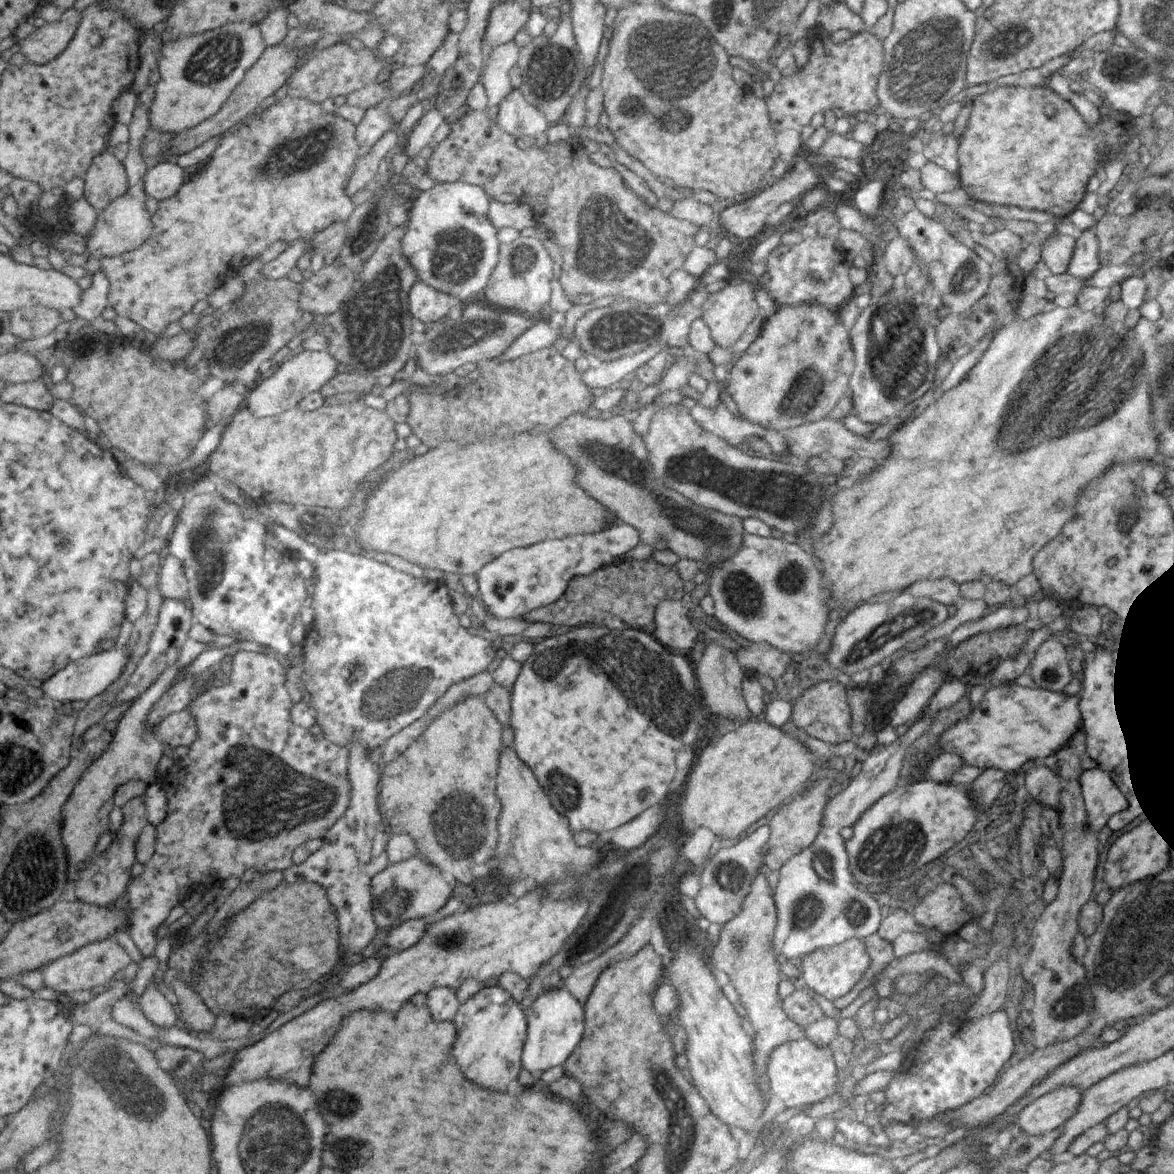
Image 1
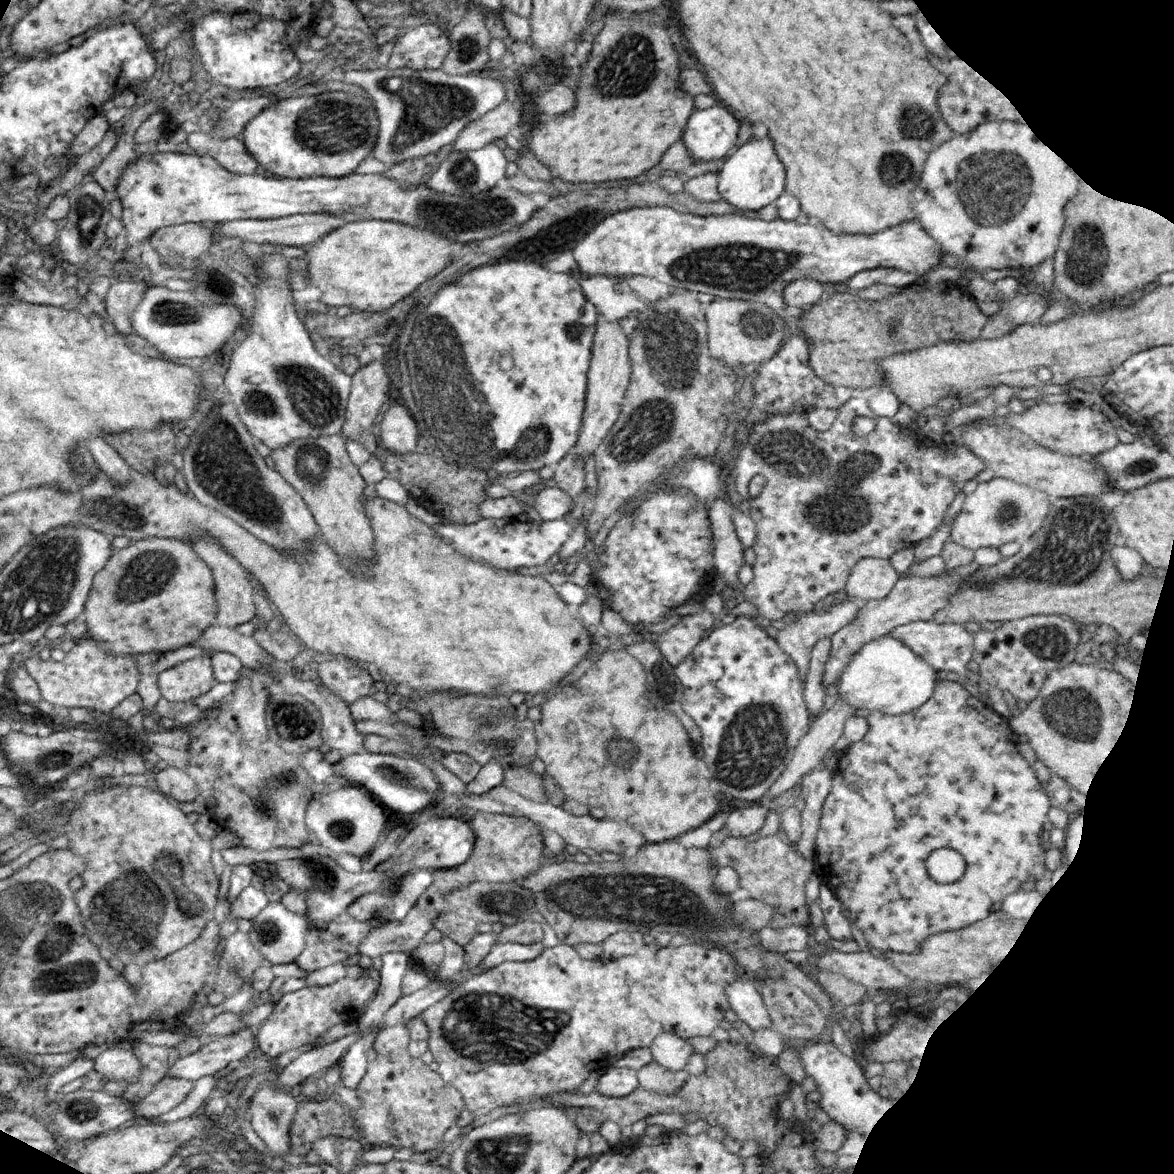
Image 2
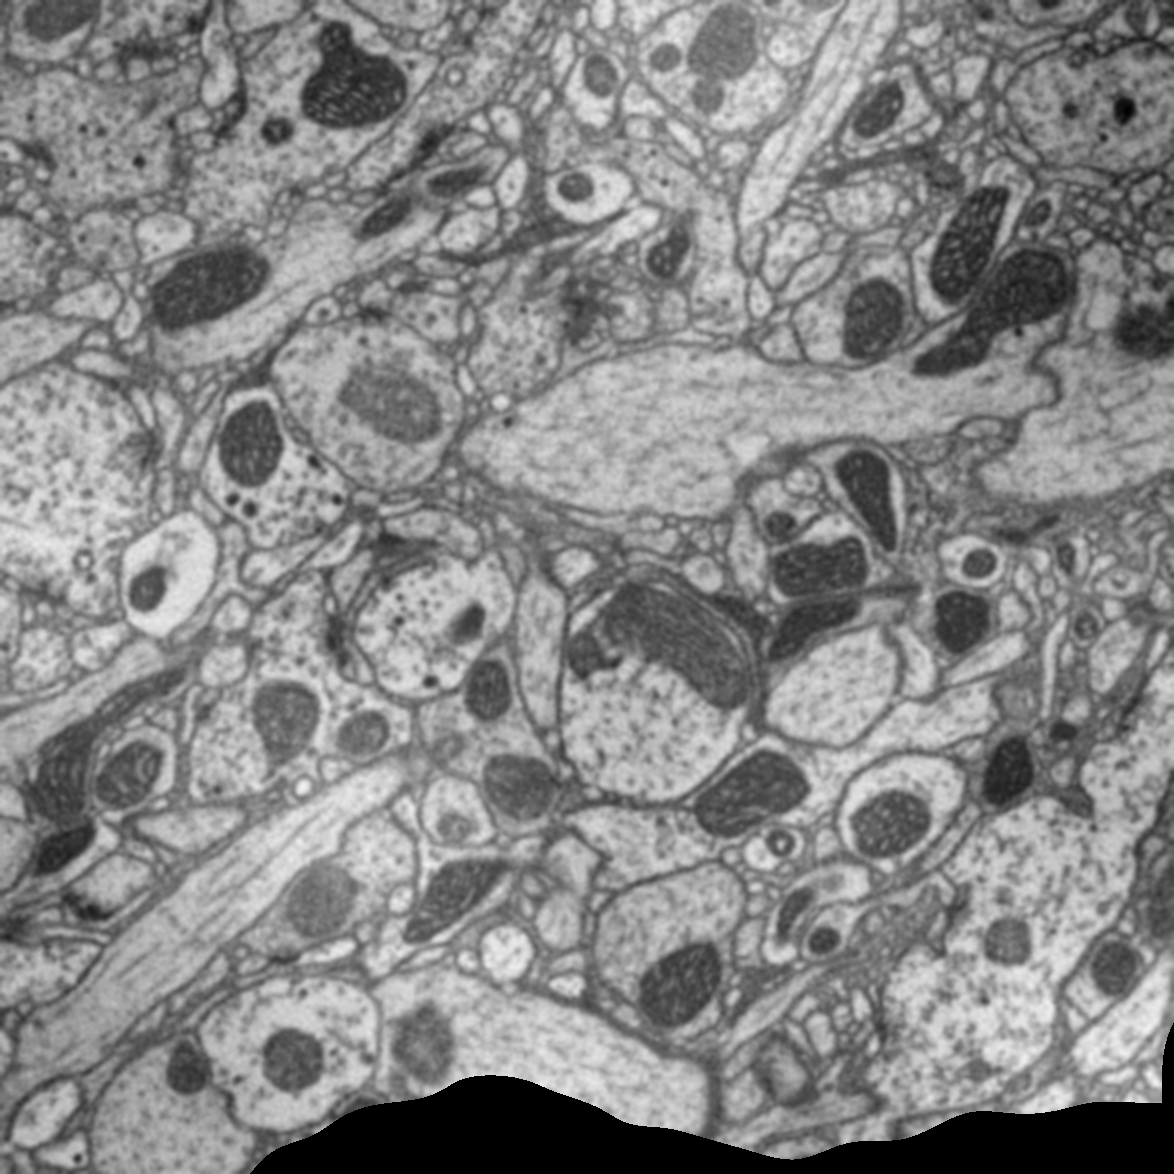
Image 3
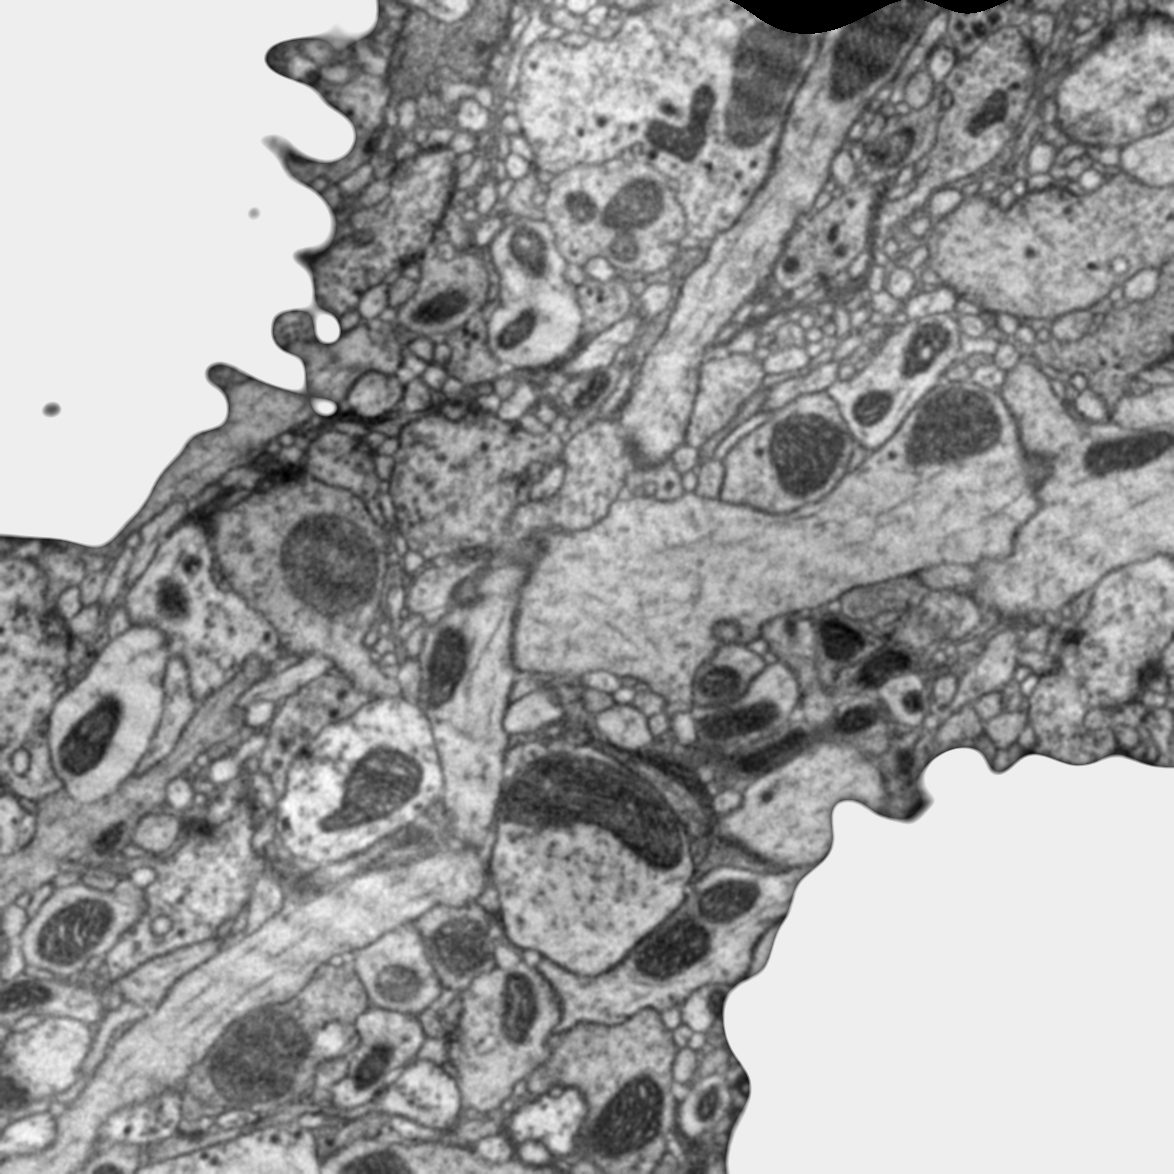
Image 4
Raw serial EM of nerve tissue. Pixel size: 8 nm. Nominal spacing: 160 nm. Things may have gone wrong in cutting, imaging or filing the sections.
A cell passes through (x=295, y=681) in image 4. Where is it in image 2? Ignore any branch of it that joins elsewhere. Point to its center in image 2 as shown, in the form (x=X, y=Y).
(x=796, y=638)

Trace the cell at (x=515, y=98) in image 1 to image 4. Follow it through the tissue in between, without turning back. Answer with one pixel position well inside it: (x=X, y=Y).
(x=539, y=321)

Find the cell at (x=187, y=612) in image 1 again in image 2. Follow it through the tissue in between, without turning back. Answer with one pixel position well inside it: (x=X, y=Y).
(x=949, y=646)

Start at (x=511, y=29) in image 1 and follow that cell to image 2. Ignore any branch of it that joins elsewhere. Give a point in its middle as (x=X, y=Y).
(x=239, y=1044)

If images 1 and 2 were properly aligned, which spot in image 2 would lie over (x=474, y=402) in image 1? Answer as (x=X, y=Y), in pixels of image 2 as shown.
(x=458, y=723)

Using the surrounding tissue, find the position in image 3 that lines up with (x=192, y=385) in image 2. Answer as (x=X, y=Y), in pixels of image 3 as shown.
(x=912, y=520)

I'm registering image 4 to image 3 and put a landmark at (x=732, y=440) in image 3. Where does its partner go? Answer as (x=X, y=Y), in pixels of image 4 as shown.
(x=656, y=591)

